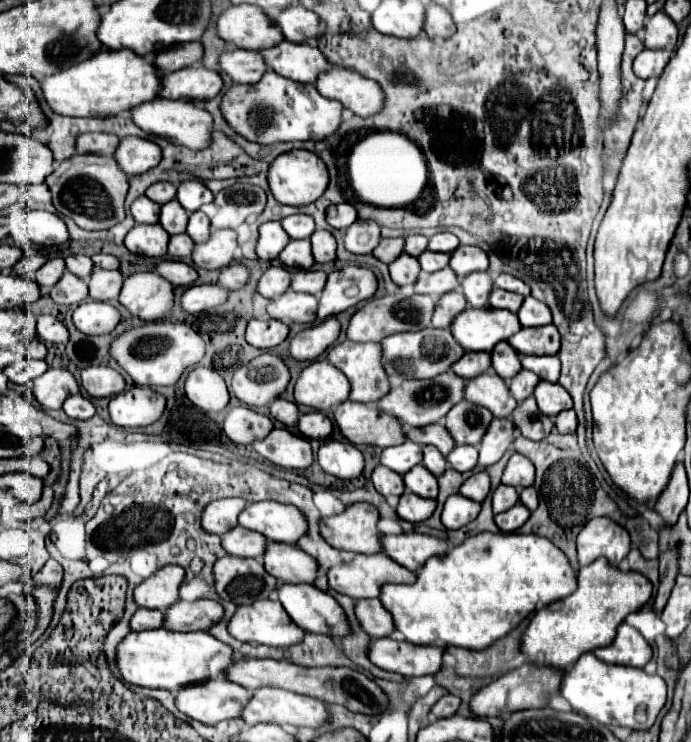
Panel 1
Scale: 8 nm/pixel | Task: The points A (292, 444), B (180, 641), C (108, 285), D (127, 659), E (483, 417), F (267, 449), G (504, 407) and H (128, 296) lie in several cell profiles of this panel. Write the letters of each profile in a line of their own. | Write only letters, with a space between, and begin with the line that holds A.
A F
B D
C
E
G
H

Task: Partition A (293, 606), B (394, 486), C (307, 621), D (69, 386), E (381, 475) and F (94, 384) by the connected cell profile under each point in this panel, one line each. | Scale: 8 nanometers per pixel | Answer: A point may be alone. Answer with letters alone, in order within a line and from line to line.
A C
B E
D
F

